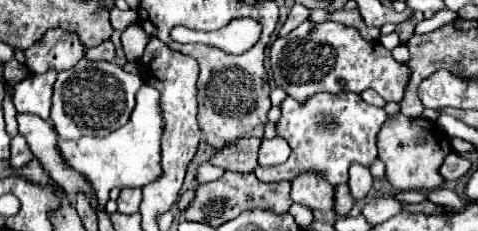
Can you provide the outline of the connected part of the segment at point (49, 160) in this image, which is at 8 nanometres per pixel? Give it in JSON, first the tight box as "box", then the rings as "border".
{"box":[16,113,96,207],"border":[[[22,113],[16,115],[16,121],[18,121],[20,135],[24,135],[28,147],[38,157],[38,161],[44,163],[44,169],[48,171],[48,175],[58,185],[62,185],[70,197],[82,191],[92,201],[92,207],[96,207],[96,201],[94,201],[94,195],[88,183],[78,173],[72,173],[72,169],[64,167],[62,157],[56,149],[56,133],[52,125],[36,115],[22,115]]]}

